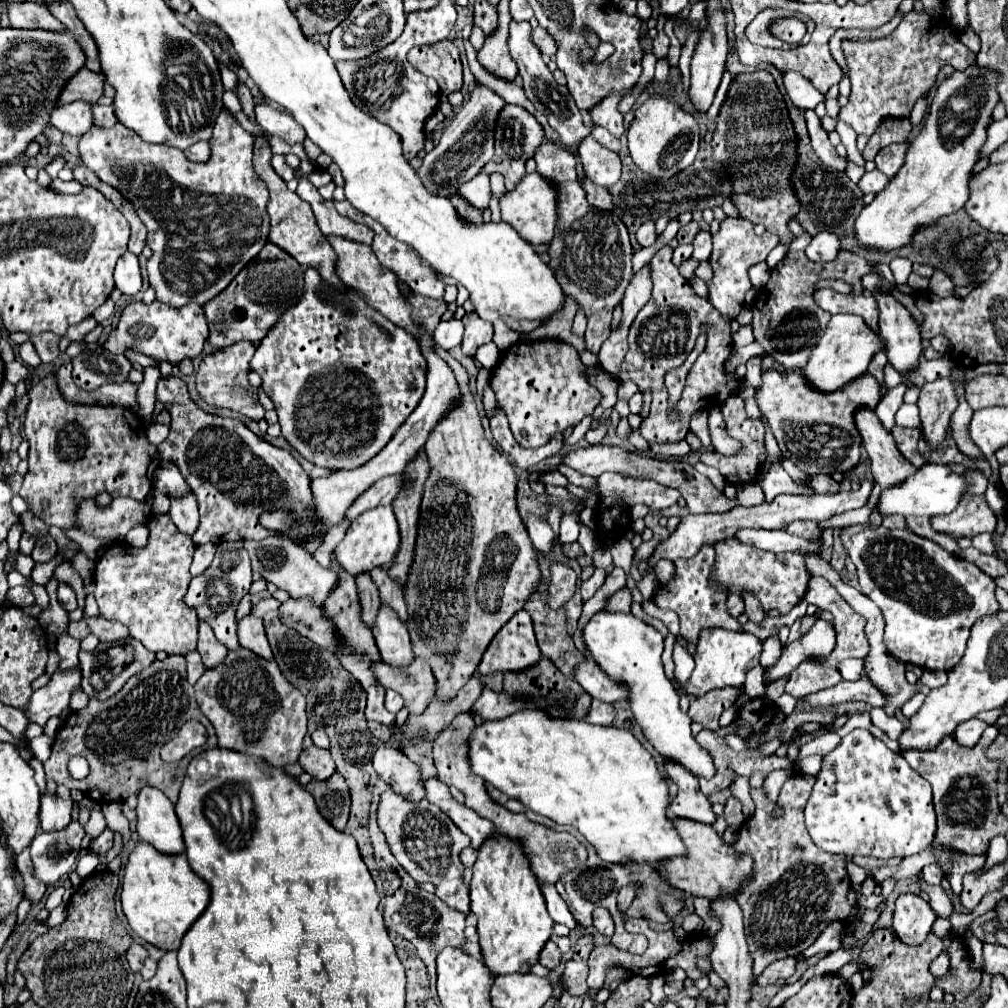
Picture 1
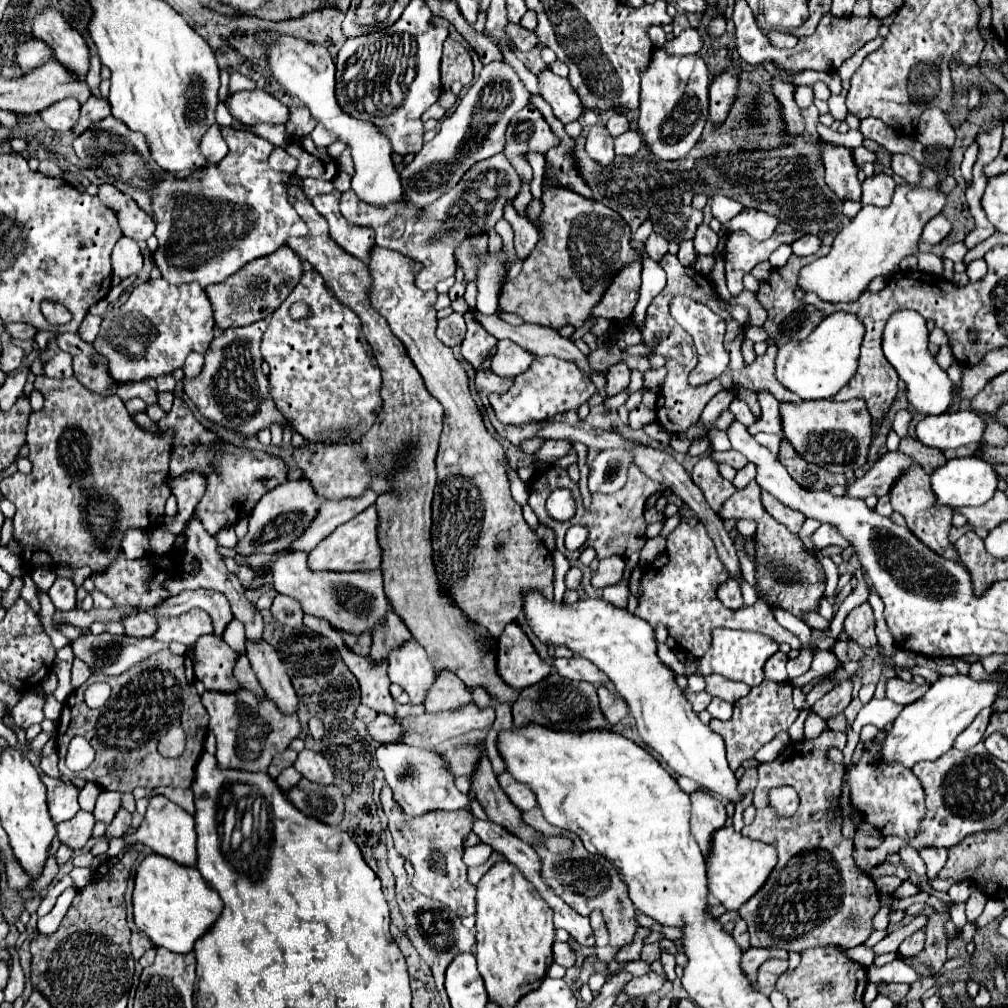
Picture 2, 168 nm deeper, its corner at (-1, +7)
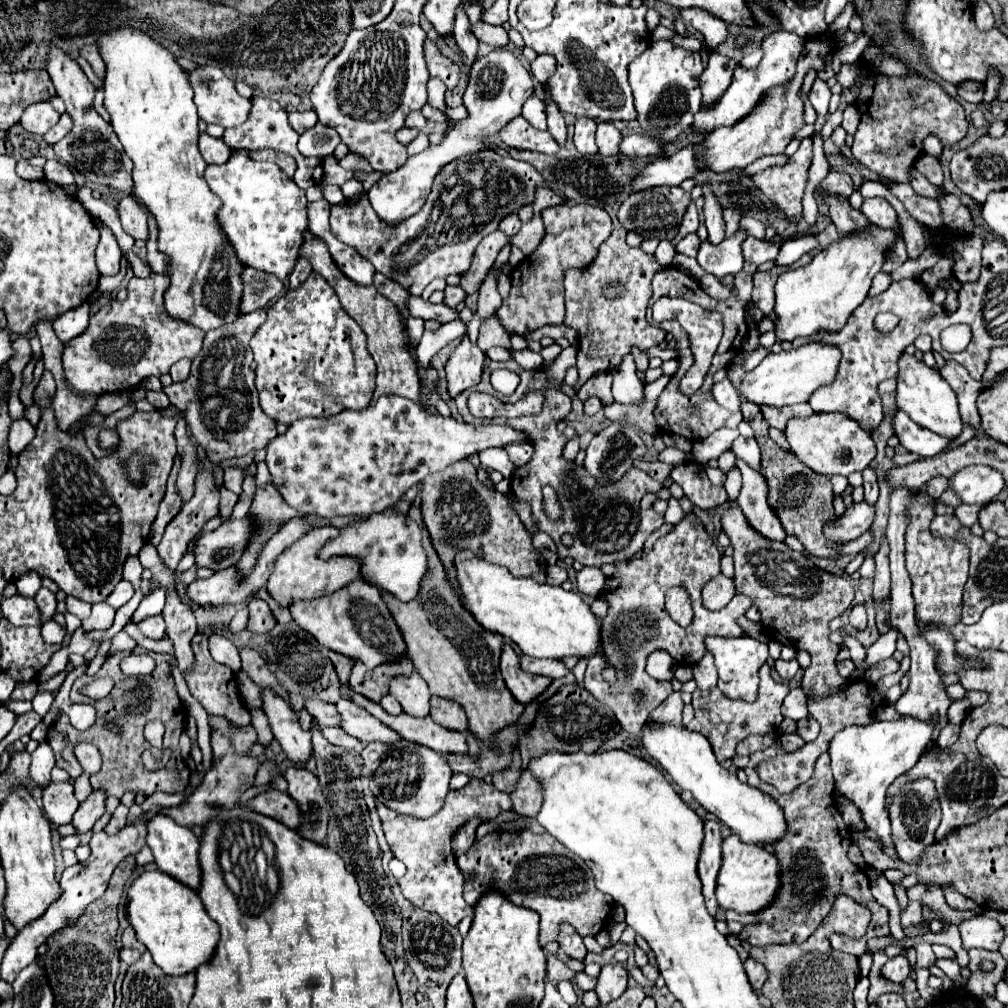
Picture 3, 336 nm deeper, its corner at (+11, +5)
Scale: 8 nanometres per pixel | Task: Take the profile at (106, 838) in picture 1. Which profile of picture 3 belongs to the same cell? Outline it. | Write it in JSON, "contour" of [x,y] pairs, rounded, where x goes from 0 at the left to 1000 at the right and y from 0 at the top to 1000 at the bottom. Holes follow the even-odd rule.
{"contour":[[[119,798],[119,800],[115,802],[115,806],[111,808],[109,815],[105,817],[103,825],[105,825],[105,827],[115,827],[119,821],[123,821],[123,817],[125,817],[125,810],[127,810],[127,802]]]}

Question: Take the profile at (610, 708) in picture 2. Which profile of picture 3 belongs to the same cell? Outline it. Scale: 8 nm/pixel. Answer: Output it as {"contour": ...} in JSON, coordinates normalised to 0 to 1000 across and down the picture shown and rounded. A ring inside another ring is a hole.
{"contour":[[[683,508],[673,520],[669,520],[669,524],[651,536],[649,546],[633,556],[625,556],[625,558],[613,558],[613,565],[609,571],[605,571],[601,575],[601,581],[597,585],[595,591],[599,591],[605,599],[605,605],[601,609],[601,613],[597,615],[597,631],[599,631],[599,647],[601,651],[605,651],[603,655],[607,655],[607,659],[611,661],[625,661],[625,673],[617,673],[615,679],[603,679],[597,673],[597,661],[599,657],[595,657],[595,651],[589,651],[587,655],[583,655],[583,663],[581,663],[581,671],[579,671],[579,681],[581,685],[599,700],[603,700],[615,722],[625,726],[625,728],[635,728],[635,722],[639,718],[639,714],[643,714],[643,708],[657,698],[663,688],[667,687],[667,679],[657,679],[653,675],[649,675],[643,667],[639,667],[639,657],[641,651],[647,645],[661,645],[671,659],[690,659],[690,655],[694,655],[700,649],[698,643],[698,631],[706,629],[706,631],[738,631],[738,625],[732,621],[732,613],[740,609],[740,605],[746,601],[746,595],[740,591],[730,591],[724,595],[724,599],[712,607],[704,607],[696,601],[694,595],[694,587],[698,583],[698,579],[712,571],[714,567],[714,548],[708,540],[708,536],[704,534],[704,530],[700,528],[696,516],[688,510]],[[677,581],[681,583],[687,599],[688,599],[688,615],[685,621],[677,623],[675,619],[671,619],[667,615],[667,611],[663,609],[661,601],[659,601],[659,591],[665,583]],[[631,683],[637,683],[639,687],[639,698],[631,698],[631,694],[627,694],[627,687],[631,687]]]}

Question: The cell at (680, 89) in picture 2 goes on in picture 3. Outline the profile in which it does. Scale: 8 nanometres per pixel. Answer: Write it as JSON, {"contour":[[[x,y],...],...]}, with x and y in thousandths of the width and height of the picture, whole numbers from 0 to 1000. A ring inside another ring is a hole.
{"contour":[[[647,40],[645,46],[623,65],[623,81],[629,91],[629,105],[633,111],[633,121],[639,127],[639,133],[657,141],[669,141],[677,131],[687,125],[688,113],[694,107],[694,73],[698,65],[692,52],[685,52],[669,46],[665,40]]]}

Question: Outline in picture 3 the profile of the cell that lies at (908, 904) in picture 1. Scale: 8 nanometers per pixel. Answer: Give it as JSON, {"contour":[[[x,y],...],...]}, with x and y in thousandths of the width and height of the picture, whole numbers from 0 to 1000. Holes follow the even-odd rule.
{"contour":[[[887,948],[875,958],[875,966],[885,974],[895,974],[903,966],[903,954],[899,948]]]}

